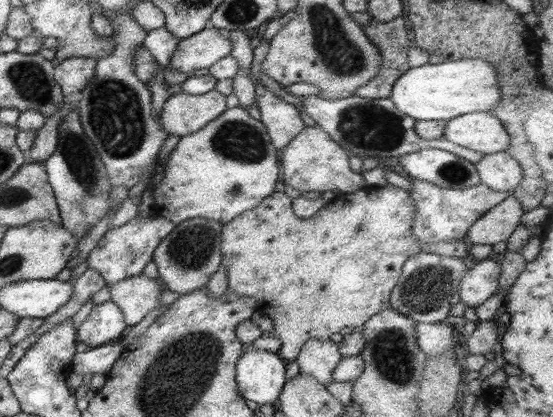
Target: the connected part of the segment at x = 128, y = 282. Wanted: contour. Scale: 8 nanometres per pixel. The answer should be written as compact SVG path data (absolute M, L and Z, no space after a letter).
M139 275L123 279L108 287L111 302L121 311L125 326L135 326L151 309L160 295L156 280Z

